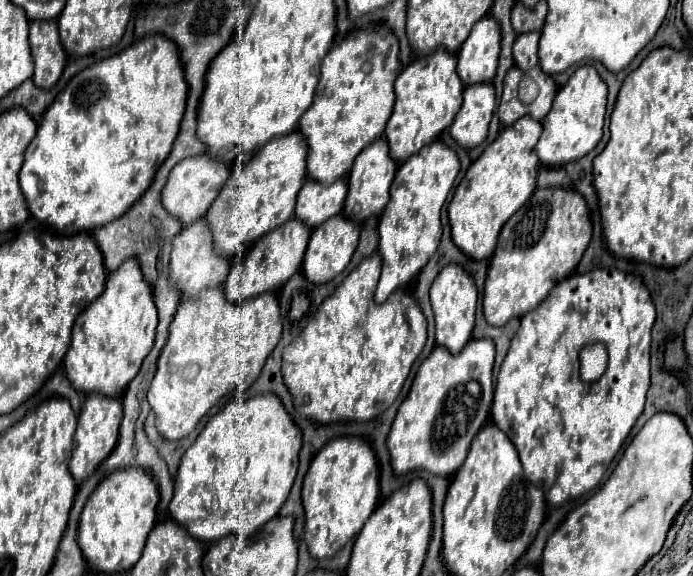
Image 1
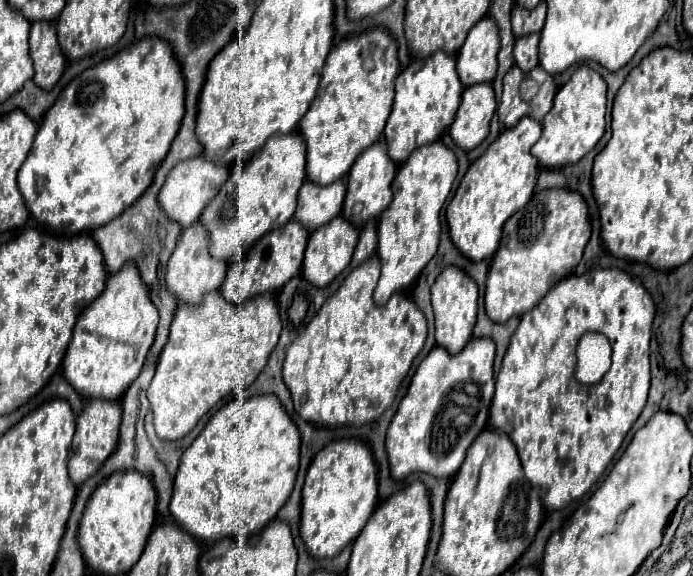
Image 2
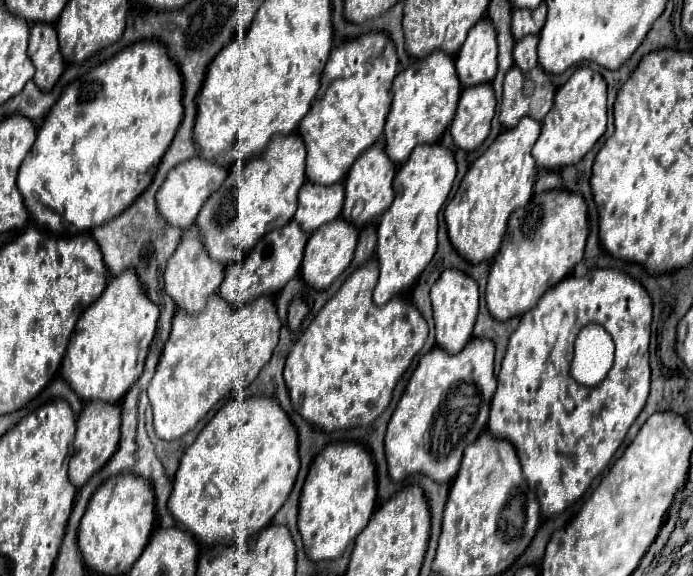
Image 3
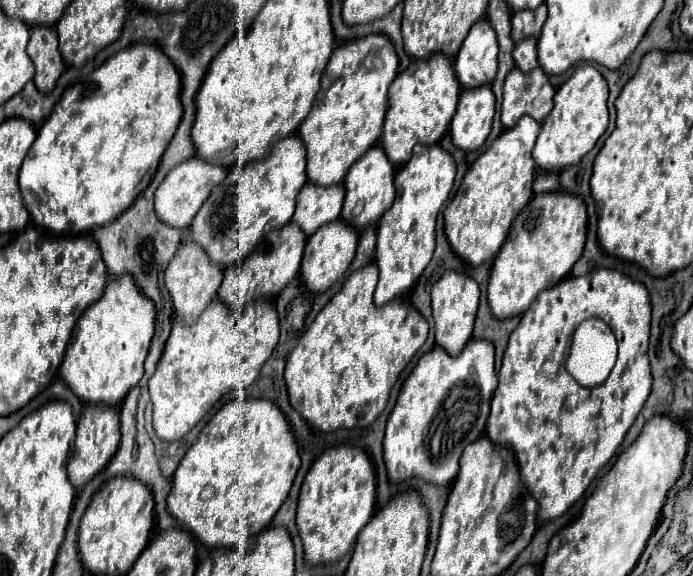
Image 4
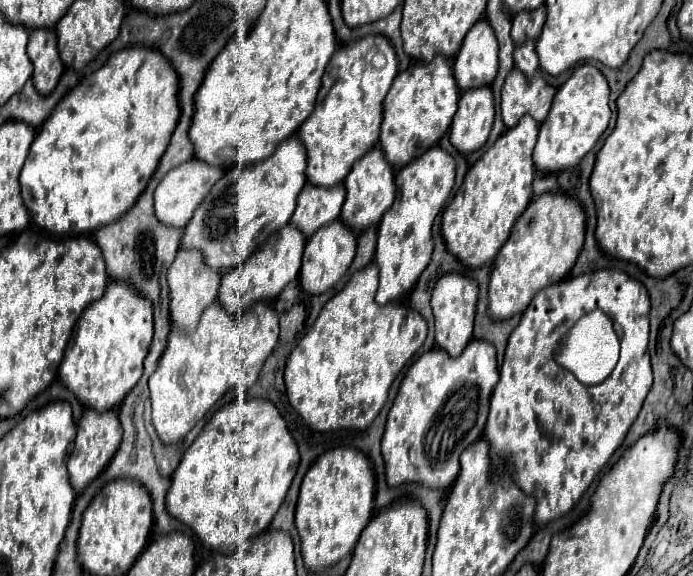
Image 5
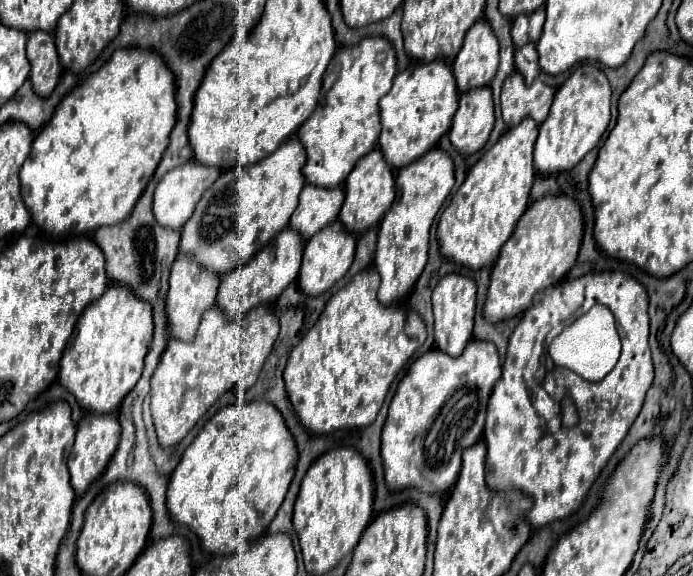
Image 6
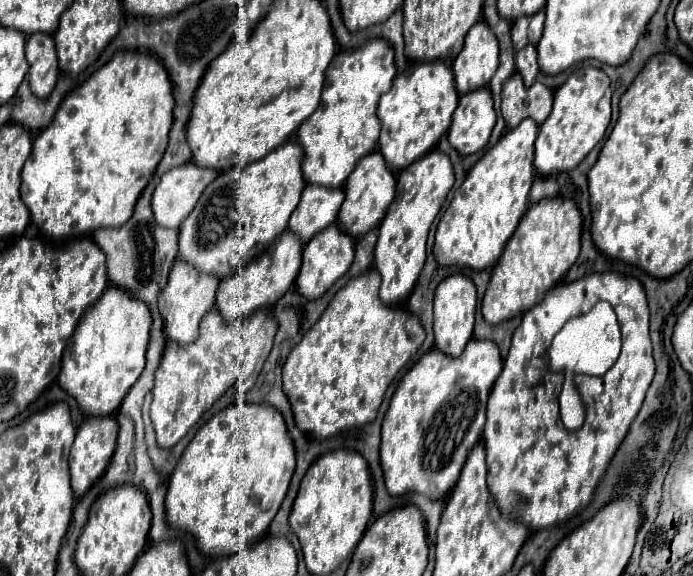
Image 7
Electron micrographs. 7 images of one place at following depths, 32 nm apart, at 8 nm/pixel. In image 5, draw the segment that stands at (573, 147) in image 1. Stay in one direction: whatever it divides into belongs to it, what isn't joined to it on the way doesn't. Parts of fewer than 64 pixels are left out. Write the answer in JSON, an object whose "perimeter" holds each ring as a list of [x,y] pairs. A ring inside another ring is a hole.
{"perimeter":[[[590,64],[578,66],[574,74],[560,86],[553,98],[552,110],[540,126],[534,148],[534,164],[542,172],[558,172],[576,166],[606,132],[610,122],[608,108],[610,88],[602,72]]]}

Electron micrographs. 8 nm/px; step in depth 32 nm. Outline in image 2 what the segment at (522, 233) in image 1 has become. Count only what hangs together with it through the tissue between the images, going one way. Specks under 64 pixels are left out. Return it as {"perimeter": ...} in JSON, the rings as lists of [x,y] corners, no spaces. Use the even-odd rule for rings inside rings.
{"perimeter":[[[564,188],[534,192],[530,202],[504,224],[500,246],[486,280],[486,316],[496,324],[504,324],[512,316],[522,316],[534,308],[554,284],[574,272],[590,234],[588,206],[580,192]]]}

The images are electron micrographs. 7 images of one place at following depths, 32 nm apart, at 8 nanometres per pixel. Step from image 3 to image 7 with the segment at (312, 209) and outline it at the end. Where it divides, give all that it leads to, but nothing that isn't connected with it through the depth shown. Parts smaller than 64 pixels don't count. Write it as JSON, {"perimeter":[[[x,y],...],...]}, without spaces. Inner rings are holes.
{"perimeter":[[[308,184],[302,192],[296,212],[292,212],[288,228],[292,228],[292,232],[296,232],[302,242],[308,242],[316,232],[336,222],[342,202],[344,192],[340,188],[320,188]]]}

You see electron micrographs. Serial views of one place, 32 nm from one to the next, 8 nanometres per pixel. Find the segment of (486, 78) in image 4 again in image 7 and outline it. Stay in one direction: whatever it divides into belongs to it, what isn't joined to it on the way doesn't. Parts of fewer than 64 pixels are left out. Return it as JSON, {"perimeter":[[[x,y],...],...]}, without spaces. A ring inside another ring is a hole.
{"perimeter":[[[476,22],[468,34],[462,52],[456,56],[452,70],[460,94],[490,84],[498,68],[498,40],[486,22]]]}

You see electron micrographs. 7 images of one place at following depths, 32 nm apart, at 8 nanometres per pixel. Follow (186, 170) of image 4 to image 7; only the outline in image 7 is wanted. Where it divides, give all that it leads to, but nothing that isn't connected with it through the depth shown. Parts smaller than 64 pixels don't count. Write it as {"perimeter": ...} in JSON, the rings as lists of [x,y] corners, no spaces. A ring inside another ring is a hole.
{"perimeter":[[[186,162],[186,164],[182,164],[182,166],[176,166],[176,168],[168,170],[168,172],[160,178],[160,182],[158,182],[156,190],[154,190],[154,196],[152,196],[152,212],[154,212],[156,222],[158,222],[160,226],[164,226],[164,228],[174,228],[174,230],[178,230],[180,224],[182,224],[182,222],[190,216],[190,212],[194,210],[194,206],[196,206],[198,198],[202,196],[204,188],[206,188],[208,184],[212,184],[216,176],[218,176],[216,170],[212,170],[212,168],[200,168],[200,166],[192,164],[192,162]]]}

